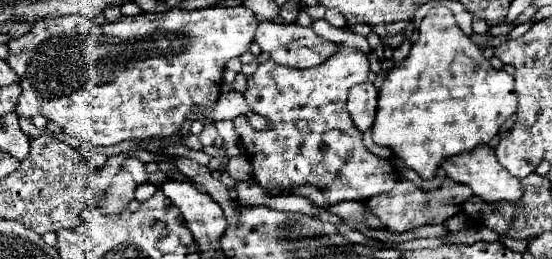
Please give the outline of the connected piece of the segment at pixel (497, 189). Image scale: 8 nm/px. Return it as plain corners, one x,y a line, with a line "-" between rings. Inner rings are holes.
479,144
475,150
471,152
463,152
463,154
457,154
457,156
451,156
447,158
441,168
447,172
449,178
453,178
455,182
459,184
467,184
475,196
479,196
481,200
485,202
499,202
499,200
509,200
509,202
515,202
521,198
523,190
521,190
521,182
511,176
499,162
497,162
497,156
495,156
495,150
487,144

